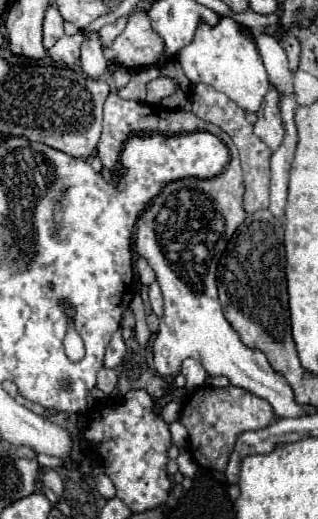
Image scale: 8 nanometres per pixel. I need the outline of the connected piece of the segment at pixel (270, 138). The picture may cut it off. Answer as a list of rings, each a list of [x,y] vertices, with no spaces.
[[[273,86],[267,92],[265,100],[263,100],[263,104],[261,104],[259,112],[257,112],[257,118],[259,120],[255,124],[255,134],[269,146],[271,152],[275,152],[281,146],[281,142],[283,142],[283,124],[281,124],[281,112],[279,112],[279,106],[277,106],[277,90],[273,90]]]

